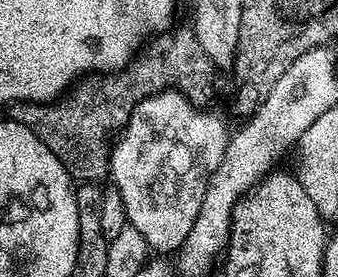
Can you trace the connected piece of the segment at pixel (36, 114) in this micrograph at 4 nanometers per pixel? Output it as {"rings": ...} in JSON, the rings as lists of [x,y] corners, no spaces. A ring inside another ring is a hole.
{"rings":[[[189,27],[177,28],[173,29],[174,36],[155,35],[125,68],[119,68],[109,74],[87,75],[53,102],[44,104],[22,102],[17,105],[16,119],[24,126],[28,126],[28,130],[32,130],[32,134],[36,134],[36,138],[40,138],[40,142],[44,142],[44,146],[48,146],[48,150],[52,150],[52,154],[60,158],[60,166],[64,166],[71,181],[97,184],[107,179],[112,141],[128,122],[132,110],[136,110],[136,106],[144,98],[154,96],[157,92],[173,90],[182,92],[192,103],[202,100],[202,52],[194,48],[194,40],[190,40]]]}

